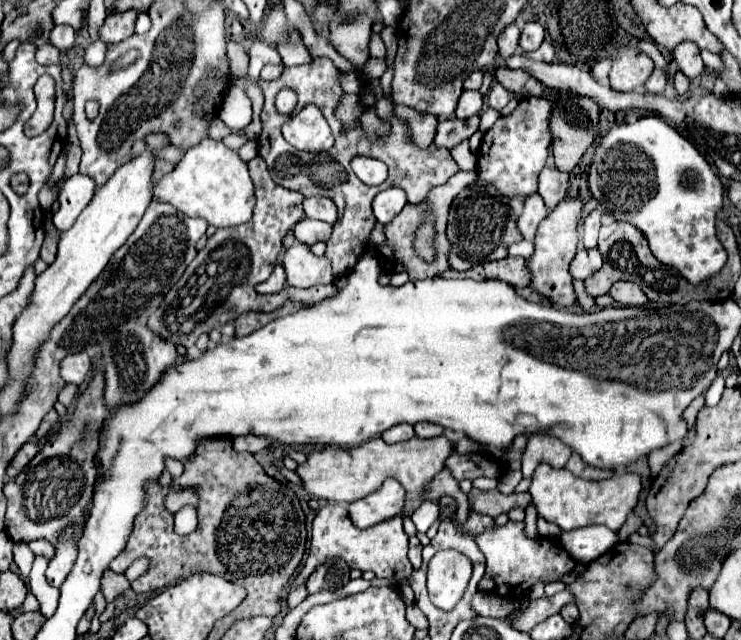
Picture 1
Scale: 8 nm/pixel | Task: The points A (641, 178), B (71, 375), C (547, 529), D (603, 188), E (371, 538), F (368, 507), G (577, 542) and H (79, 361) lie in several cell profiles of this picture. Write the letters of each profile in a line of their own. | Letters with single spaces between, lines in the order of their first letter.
A D
B H
C
E
F
G

